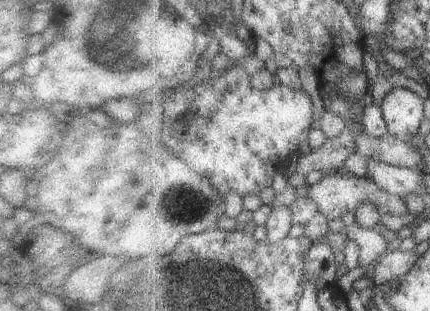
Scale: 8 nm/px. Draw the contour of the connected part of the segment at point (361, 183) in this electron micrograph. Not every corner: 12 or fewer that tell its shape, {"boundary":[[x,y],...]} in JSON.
{"boundary":[[325,173],[308,195],[330,219],[363,202],[379,214],[407,213],[404,198],[373,181]]}

